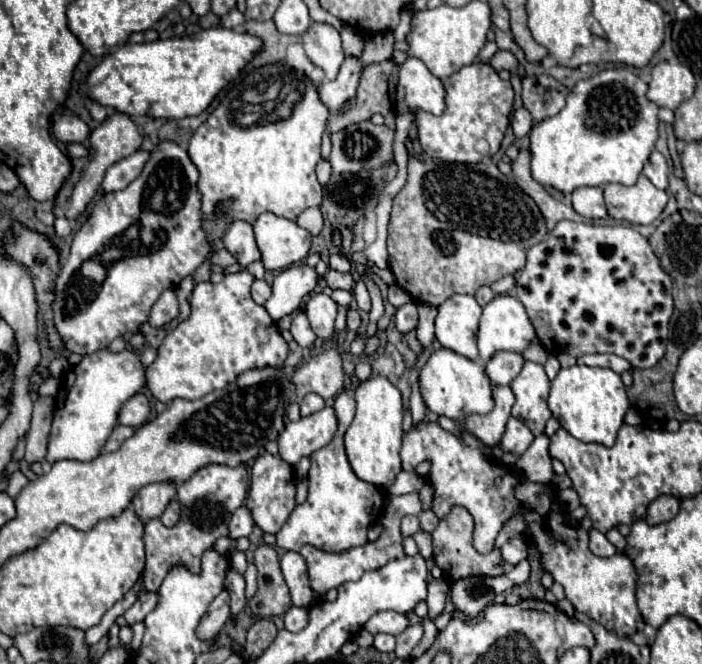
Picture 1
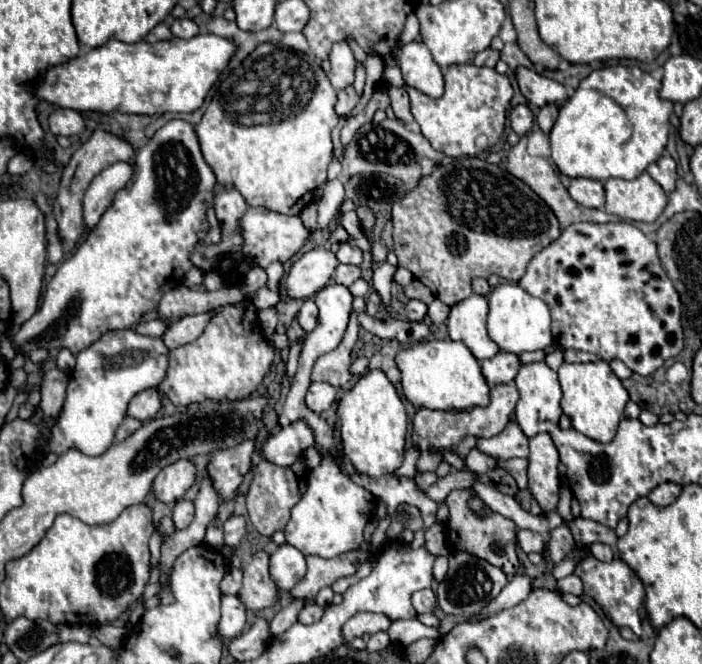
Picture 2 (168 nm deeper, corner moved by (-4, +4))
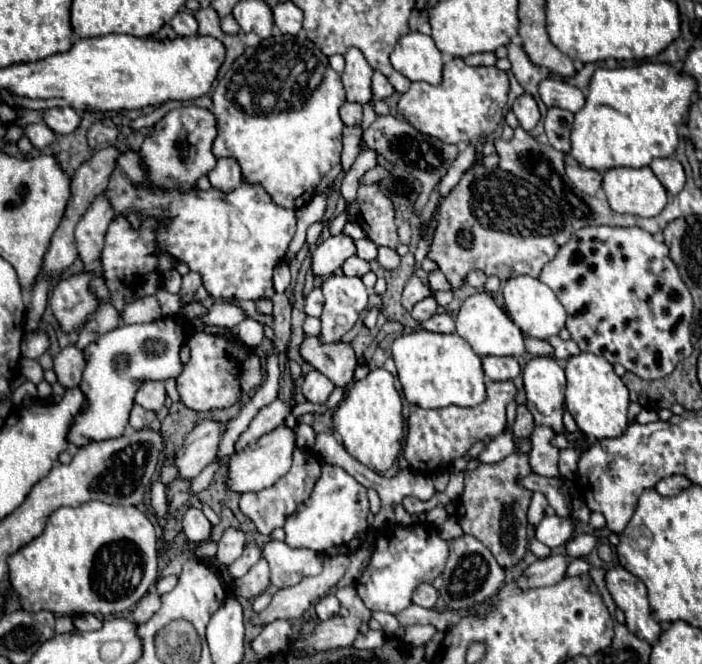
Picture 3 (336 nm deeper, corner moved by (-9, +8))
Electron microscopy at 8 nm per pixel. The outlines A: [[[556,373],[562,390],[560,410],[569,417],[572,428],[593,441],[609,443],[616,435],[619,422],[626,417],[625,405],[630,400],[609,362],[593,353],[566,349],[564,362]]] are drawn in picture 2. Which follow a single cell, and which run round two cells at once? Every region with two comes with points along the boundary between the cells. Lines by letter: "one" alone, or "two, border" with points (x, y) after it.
A: two, border (599, 360), (577, 363), (564, 362)

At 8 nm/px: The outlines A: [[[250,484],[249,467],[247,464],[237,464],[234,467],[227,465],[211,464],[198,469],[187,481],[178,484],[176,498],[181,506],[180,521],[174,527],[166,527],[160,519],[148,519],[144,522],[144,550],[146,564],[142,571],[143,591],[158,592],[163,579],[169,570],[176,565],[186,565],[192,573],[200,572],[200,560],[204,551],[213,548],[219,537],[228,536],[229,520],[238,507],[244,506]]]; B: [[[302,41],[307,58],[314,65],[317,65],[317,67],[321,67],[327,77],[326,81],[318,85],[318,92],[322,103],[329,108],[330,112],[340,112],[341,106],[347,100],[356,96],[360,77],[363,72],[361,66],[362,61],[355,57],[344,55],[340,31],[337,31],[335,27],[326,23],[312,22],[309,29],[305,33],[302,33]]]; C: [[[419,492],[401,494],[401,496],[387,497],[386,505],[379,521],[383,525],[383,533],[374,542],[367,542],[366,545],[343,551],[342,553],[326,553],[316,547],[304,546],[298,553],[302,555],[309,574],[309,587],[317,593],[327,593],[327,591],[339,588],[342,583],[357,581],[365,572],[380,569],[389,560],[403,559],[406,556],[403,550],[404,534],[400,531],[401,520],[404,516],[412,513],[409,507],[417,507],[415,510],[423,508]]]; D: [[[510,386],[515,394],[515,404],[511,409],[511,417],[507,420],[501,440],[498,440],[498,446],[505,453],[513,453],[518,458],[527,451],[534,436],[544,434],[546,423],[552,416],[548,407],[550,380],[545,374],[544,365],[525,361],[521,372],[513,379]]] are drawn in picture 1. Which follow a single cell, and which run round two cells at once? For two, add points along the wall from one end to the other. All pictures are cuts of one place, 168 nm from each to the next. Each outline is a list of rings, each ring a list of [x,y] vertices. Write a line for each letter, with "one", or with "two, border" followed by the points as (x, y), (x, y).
A: one
B: two, border (346, 56), (336, 76), (333, 79), (326, 80)
C: one
D: two, border (511, 416), (518, 418), (534, 435)

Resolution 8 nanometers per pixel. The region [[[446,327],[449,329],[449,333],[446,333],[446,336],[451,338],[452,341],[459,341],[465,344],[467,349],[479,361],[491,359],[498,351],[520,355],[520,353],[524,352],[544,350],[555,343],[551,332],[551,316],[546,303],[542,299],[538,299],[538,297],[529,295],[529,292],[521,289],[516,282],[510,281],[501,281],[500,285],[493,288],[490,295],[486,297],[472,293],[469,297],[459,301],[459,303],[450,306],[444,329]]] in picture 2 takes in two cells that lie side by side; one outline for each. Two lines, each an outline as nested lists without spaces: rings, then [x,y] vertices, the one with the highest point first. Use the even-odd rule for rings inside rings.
[[[501,281],[488,295],[489,312],[486,321],[487,334],[500,351],[520,353],[544,350],[554,342],[551,332],[551,316],[546,303],[529,295],[516,282]]]
[[[472,293],[469,297],[462,299],[459,303],[450,306],[448,319],[445,322],[444,329],[447,327],[449,333],[446,333],[448,338],[452,341],[459,341],[467,349],[473,353],[475,358],[479,361],[491,359],[499,350],[499,347],[487,334],[486,321],[488,319],[489,304],[488,296],[476,295]]]

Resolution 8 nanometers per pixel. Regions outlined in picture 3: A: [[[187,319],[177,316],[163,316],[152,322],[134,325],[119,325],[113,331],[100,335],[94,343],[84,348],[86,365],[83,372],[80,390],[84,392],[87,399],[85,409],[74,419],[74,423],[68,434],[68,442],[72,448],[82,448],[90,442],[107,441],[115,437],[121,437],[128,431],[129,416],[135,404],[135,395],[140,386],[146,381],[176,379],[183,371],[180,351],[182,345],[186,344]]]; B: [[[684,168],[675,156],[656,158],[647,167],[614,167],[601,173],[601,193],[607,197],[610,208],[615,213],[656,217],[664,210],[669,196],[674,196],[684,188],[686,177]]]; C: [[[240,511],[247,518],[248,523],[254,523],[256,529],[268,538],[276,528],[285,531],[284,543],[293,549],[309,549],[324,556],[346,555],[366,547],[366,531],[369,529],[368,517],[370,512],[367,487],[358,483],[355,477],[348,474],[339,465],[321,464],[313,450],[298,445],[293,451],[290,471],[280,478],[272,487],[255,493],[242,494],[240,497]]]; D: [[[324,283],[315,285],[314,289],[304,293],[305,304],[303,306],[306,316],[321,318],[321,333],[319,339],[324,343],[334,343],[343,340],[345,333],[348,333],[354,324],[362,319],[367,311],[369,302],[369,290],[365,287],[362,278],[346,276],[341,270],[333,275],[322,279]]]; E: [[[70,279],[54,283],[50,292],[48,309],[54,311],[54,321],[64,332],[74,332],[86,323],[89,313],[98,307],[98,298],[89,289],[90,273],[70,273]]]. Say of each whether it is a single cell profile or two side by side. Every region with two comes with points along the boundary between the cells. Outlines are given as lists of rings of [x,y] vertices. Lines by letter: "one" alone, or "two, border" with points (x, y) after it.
A: one
B: two, border (649, 165), (649, 169), (669, 195)
C: two, border (321, 464), (320, 474), (309, 497), (285, 520), (283, 528)
D: two, border (319, 284), (324, 297), (321, 317)
E: one

